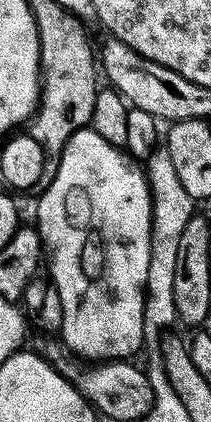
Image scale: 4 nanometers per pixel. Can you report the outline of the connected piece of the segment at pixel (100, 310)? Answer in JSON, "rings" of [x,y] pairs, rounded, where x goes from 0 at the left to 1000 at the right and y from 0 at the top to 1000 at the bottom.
{"rings":[[[422,299],[374,303],[289,344],[284,367],[265,379],[275,400],[261,408],[251,400],[227,434],[194,448],[194,455],[204,453],[199,467],[180,474],[180,524],[171,524],[171,538],[180,559],[199,566],[213,623],[223,628],[237,623],[227,659],[265,678],[265,690],[284,694],[284,716],[303,732],[303,763],[294,765],[284,806],[355,846],[384,848],[408,858],[611,855],[630,846],[616,841],[673,815],[673,787],[687,789],[697,784],[682,725],[692,723],[692,671],[701,668],[701,611],[720,602],[711,436],[692,429],[687,405],[659,391],[649,398],[578,360],[588,358],[564,344],[474,327],[474,318],[455,318],[441,303]]]}

